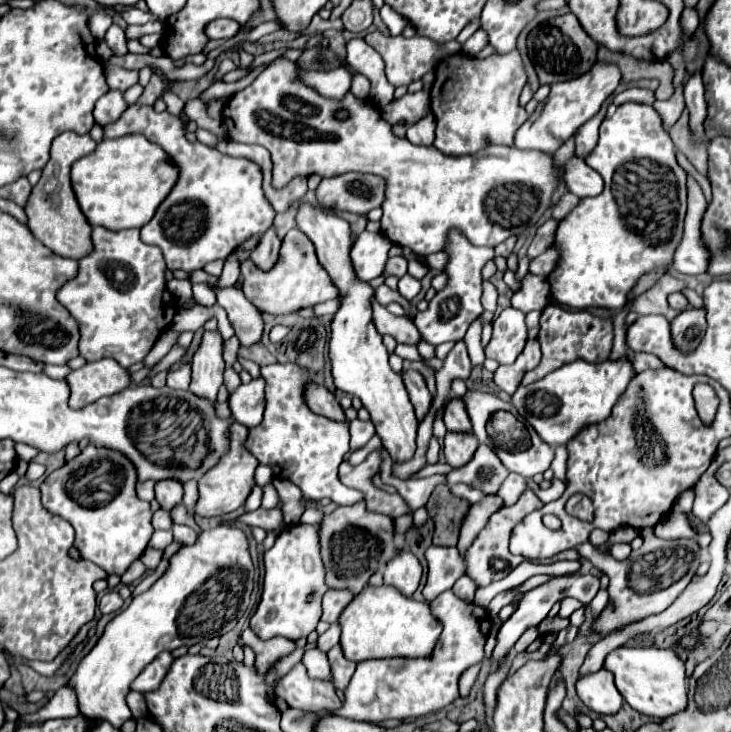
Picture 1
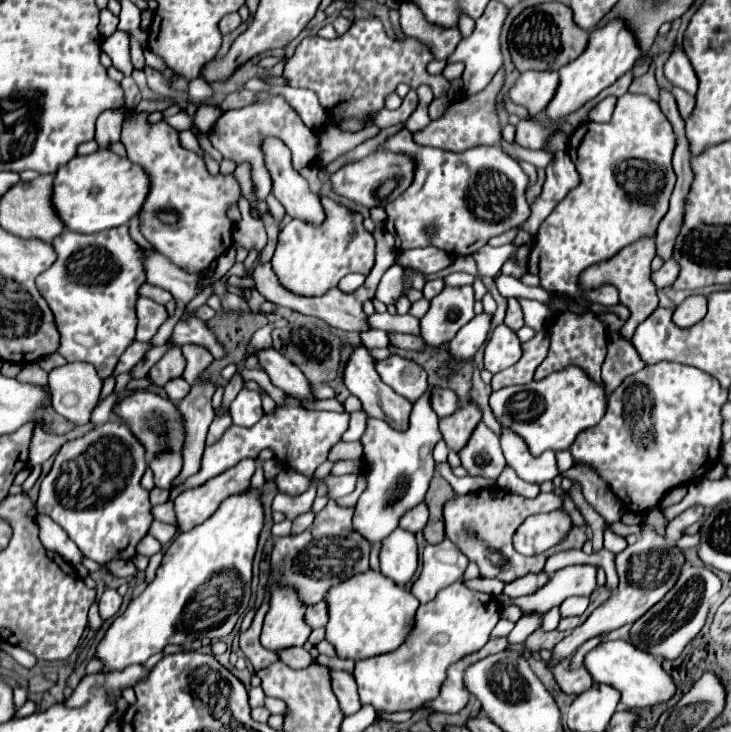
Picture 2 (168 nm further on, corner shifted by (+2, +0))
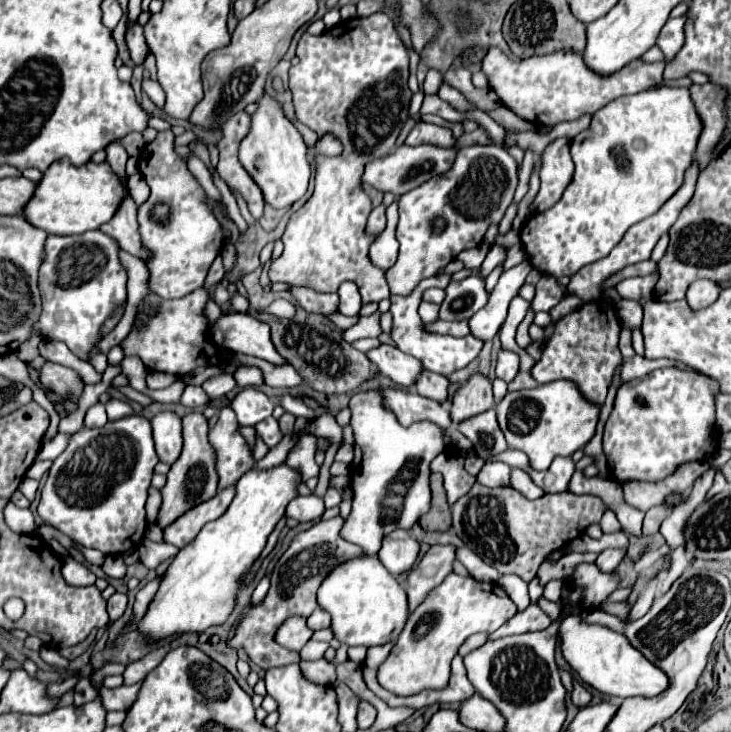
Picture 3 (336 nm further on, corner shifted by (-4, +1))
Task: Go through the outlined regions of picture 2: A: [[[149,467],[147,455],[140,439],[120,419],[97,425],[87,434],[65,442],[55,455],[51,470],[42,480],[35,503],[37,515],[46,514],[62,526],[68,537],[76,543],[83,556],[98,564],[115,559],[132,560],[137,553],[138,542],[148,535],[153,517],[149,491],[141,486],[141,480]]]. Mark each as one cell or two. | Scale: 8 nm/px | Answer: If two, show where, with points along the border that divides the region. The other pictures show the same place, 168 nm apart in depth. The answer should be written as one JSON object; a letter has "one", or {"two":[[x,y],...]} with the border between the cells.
{"A":"one"}

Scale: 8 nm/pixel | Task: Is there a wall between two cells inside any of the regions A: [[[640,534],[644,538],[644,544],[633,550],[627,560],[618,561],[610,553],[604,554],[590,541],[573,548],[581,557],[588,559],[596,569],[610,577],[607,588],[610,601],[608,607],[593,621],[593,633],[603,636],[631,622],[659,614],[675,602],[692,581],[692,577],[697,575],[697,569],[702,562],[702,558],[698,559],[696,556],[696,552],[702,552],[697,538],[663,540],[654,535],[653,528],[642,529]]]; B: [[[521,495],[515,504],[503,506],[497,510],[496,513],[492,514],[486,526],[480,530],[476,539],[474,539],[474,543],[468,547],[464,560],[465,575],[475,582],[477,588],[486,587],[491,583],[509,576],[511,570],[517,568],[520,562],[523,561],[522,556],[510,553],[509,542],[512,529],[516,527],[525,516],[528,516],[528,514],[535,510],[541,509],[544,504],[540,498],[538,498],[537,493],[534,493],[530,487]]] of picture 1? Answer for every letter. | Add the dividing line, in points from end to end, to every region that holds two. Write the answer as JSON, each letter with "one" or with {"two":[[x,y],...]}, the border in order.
{"A":"one","B":"one"}

